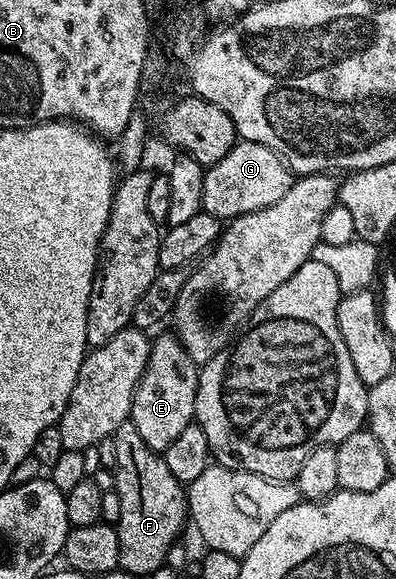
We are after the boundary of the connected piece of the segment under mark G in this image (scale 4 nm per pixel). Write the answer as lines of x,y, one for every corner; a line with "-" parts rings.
239,139
218,164
205,169
202,211
212,214
220,221
229,222
238,216
252,214
280,202
296,179
290,167
268,146
260,146
251,140

